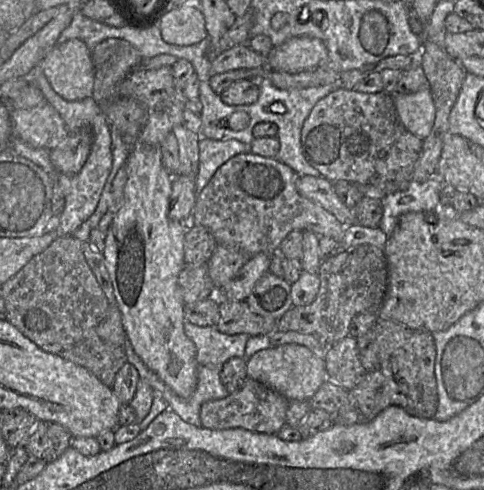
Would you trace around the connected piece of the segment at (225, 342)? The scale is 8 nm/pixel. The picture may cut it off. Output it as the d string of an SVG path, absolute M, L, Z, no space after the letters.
M185 320L184 332L196 346L199 365L222 366L233 357L244 357L247 334L227 335L216 326L197 326Z

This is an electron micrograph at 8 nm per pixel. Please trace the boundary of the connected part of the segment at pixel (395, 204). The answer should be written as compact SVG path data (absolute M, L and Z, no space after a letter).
M432 177L424 182L411 182L404 190L386 194L381 199L383 216L379 228L390 236L401 215L408 212L429 213L438 208L444 186L440 178Z

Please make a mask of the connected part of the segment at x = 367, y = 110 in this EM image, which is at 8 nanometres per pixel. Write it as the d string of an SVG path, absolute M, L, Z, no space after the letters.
M337 89L327 96L320 99L313 109L311 110L309 116L305 120L302 130L301 130L301 147L302 153L306 160L308 161L310 167L316 171L316 175L309 174L310 176L320 176L332 183L338 181L346 181L353 184L357 184L363 187L376 187L381 184L385 184L388 182L404 182L406 181L412 173L412 170L418 160L421 150L422 150L423 139L413 135L410 133L400 122L393 97L390 93L386 93L385 91L377 92L377 93L364 93L355 91L353 89Z

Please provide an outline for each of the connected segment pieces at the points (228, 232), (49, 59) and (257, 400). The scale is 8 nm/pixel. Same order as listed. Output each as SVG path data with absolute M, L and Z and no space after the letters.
M252 152L233 156L217 169L206 186L197 194L189 224L205 227L218 246L236 248L248 255L277 252L282 240L293 230L311 231L339 242L349 225L342 224L319 204L301 195L297 190L296 181L295 172L277 158L268 158Z
M83 41L58 42L39 66L63 99L77 101L92 96L95 71L91 51Z
M248 378L241 388L227 397L203 403L200 408L201 425L214 430L242 428L252 432L277 434L286 426L290 401L270 387Z

